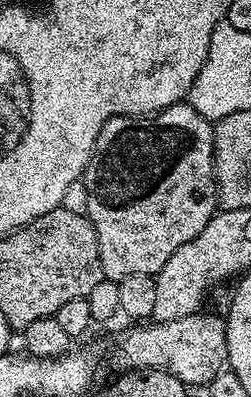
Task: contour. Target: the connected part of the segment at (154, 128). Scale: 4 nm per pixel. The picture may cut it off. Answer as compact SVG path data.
M187 101L171 105L167 109L157 111L154 115L116 115L111 117L103 125L103 129L95 141L95 149L91 153L89 164L85 166L84 183L85 207L83 206L83 211L93 223L94 231L98 237L99 261L102 262L104 278L119 281L123 277L131 277L135 273L156 277L163 269L163 265L167 265L171 253L175 253L175 249L187 245L187 241L191 241L191 237L199 237L199 233L203 233L207 221L211 221L211 217L219 210L217 182L213 172L213 123L203 118Z

